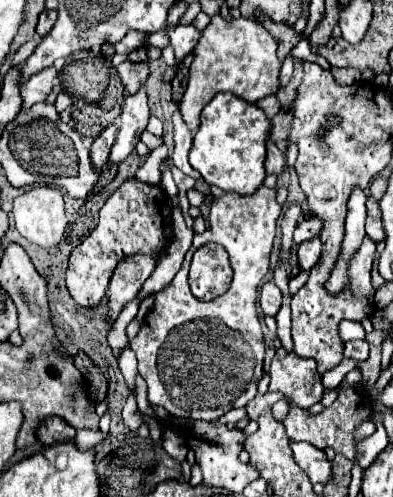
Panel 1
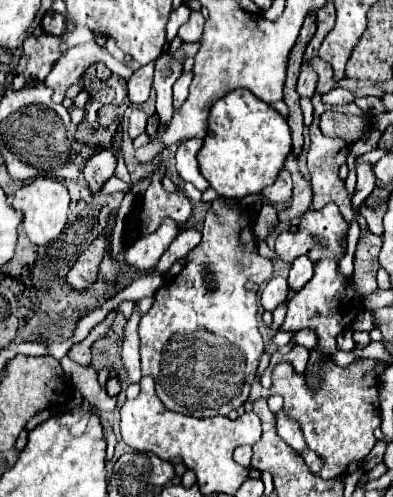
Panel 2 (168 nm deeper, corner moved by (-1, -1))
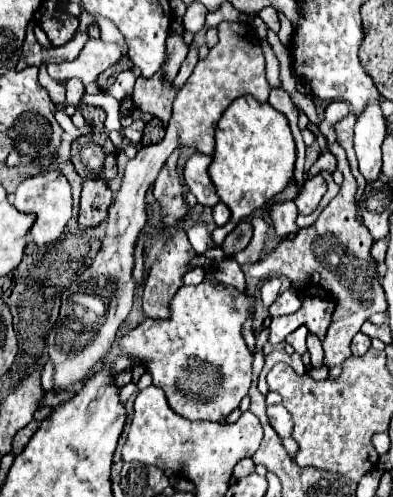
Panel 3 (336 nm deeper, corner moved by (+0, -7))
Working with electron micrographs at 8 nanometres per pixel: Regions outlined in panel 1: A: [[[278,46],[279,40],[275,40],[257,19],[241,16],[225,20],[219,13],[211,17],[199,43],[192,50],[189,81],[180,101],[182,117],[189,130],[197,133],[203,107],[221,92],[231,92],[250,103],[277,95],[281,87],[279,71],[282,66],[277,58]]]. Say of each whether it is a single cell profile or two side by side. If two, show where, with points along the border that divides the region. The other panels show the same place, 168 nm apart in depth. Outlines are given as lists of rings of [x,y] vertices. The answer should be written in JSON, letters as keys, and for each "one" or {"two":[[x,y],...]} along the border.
{"A":"one"}

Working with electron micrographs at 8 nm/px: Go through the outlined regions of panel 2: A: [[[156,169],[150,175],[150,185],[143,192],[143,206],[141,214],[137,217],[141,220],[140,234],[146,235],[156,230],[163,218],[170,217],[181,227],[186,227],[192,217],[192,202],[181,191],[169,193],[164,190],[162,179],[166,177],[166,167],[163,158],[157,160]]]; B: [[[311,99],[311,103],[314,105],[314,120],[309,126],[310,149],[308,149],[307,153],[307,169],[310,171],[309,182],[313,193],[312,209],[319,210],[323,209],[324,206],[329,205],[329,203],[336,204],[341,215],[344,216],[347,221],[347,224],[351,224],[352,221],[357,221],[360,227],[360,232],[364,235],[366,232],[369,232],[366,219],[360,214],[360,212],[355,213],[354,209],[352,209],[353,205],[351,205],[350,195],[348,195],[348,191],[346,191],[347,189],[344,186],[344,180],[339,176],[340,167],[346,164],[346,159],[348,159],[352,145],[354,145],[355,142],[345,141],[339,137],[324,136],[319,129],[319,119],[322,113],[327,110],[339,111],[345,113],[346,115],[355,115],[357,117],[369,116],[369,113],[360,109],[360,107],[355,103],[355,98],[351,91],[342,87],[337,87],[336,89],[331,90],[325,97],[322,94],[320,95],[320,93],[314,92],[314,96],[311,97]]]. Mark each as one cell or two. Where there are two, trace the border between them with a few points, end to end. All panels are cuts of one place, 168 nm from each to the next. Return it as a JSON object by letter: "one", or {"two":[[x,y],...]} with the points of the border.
{"A":"one","B":{"two":[[323,96],[322,100],[332,106],[354,101]]}}

